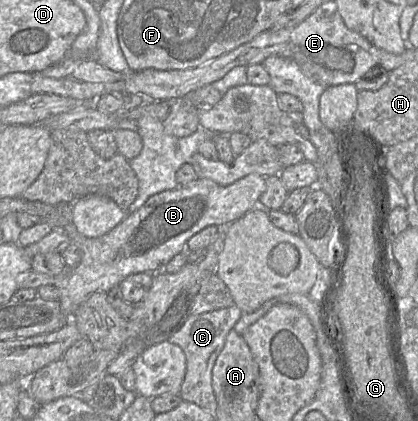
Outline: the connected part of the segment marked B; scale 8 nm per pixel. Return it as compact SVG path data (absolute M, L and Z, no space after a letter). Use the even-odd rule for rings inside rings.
M251 173L231 185L221 186L209 179L198 178L187 186L177 186L151 196L146 203L128 214L110 232L97 238L80 235L73 223L64 227L72 242L82 250L82 259L74 268L65 267L56 276L26 271L16 278L18 289L36 289L53 285L60 291L58 299L61 310L70 321L77 307L91 294L108 293L128 276L137 273L161 272L164 266L177 254L186 249L187 241L208 226L227 227L247 212L253 210L260 196L266 190L266 177Z

